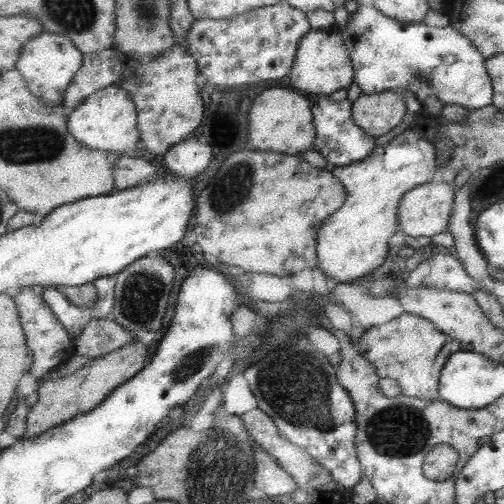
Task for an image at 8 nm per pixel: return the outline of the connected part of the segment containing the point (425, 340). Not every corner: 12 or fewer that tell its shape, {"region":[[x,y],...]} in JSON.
{"region":[[406,312],[370,327],[361,354],[405,396],[440,398],[460,340]]}

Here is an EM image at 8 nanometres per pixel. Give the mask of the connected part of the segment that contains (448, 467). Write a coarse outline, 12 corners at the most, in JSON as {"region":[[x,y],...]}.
{"region":[[437,445],[425,458],[427,478],[443,482],[457,470],[460,454]]}

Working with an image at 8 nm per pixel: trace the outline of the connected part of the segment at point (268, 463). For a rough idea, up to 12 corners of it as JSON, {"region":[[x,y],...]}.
{"region":[[252,445],[257,460],[256,488],[270,499],[293,494],[297,481]]}

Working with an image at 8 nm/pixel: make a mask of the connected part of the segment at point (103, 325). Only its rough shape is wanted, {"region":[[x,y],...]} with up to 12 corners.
{"region":[[113,318],[93,319],[74,339],[74,352],[105,358],[135,342]]}

